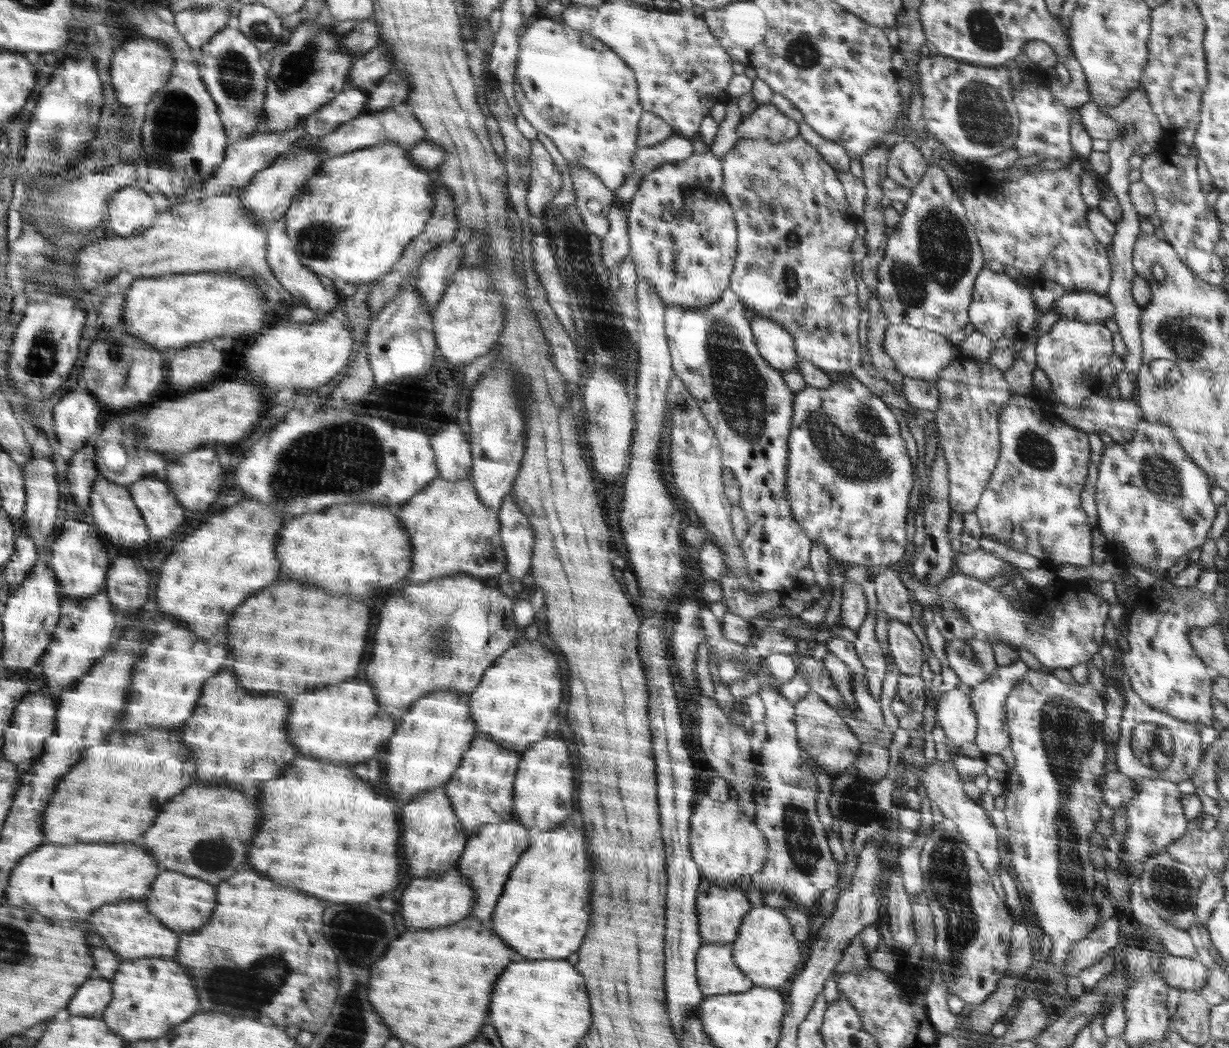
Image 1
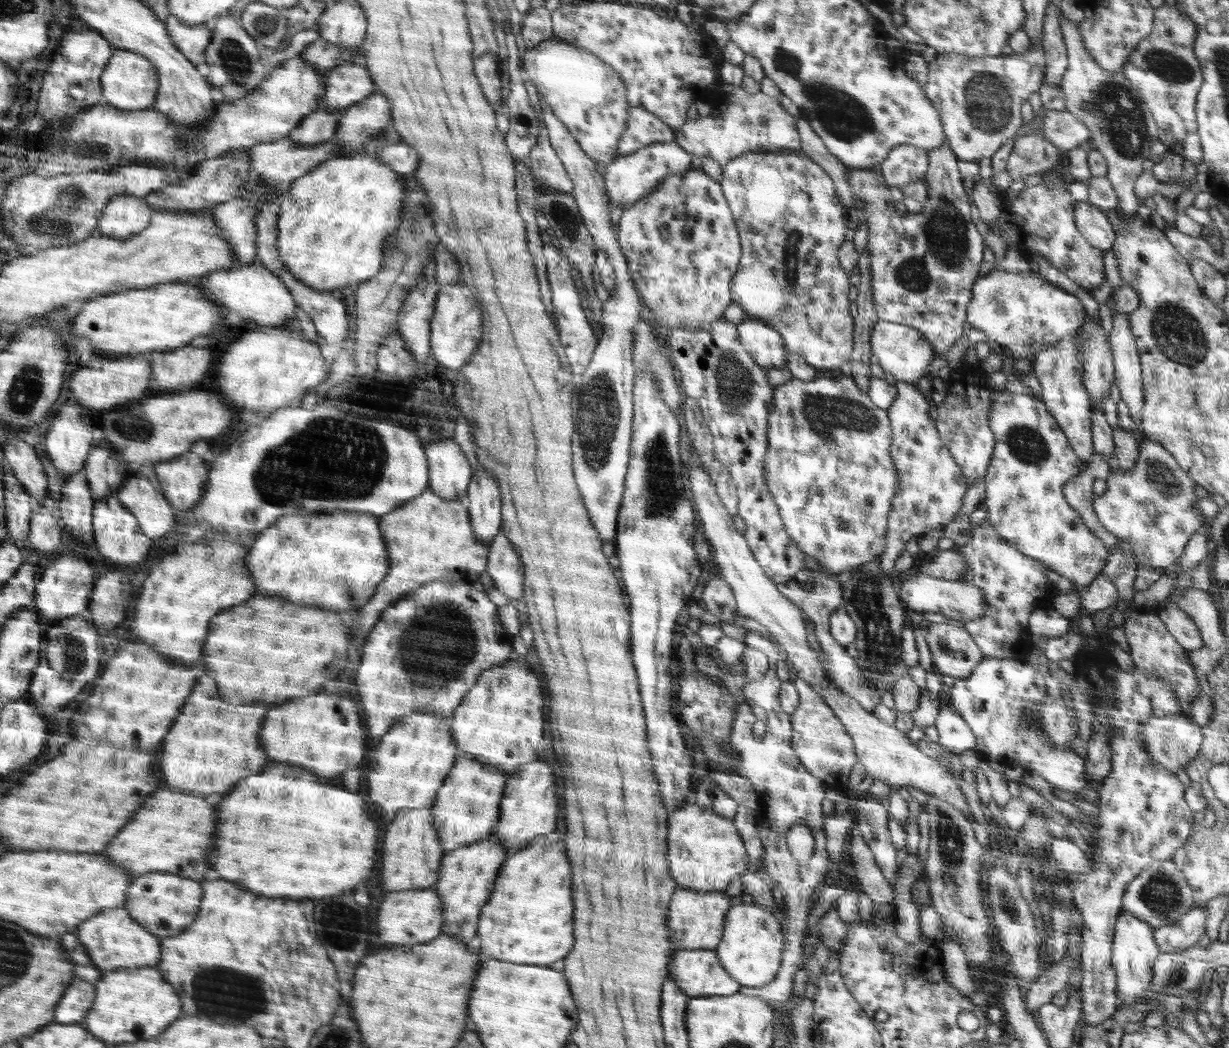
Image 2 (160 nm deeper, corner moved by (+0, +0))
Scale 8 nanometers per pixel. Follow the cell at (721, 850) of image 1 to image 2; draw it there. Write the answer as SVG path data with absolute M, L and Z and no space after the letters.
M693 801L667 815L667 863L671 877L678 888L704 892L724 892L735 877L750 870L750 856L736 824L722 818L710 808L703 808Z

